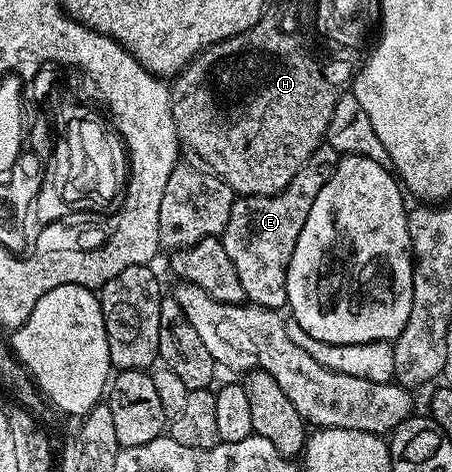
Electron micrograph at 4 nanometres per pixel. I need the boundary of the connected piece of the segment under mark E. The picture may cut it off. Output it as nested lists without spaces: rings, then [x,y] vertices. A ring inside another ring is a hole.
[[[325,145],[318,147],[312,157],[292,177],[290,184],[278,195],[243,195],[235,198],[232,213],[228,213],[228,225],[220,236],[224,249],[228,249],[228,257],[232,257],[232,265],[240,277],[240,285],[244,285],[244,293],[249,302],[257,307],[267,307],[281,312],[287,306],[286,276],[288,265],[292,261],[292,253],[296,249],[296,241],[300,237],[300,229],[304,229],[304,221],[308,221],[308,213],[320,194],[320,189],[328,185],[332,173],[336,169],[340,156],[336,149]]]

